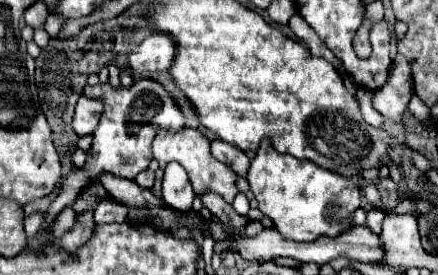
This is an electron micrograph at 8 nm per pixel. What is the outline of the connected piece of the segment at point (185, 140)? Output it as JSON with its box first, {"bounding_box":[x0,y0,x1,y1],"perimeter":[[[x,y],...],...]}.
{"bounding_box":[152,129,238,203],"perimeter":[[[160,129],[158,135],[154,137],[152,151],[154,151],[154,159],[158,161],[160,169],[164,169],[170,161],[180,163],[186,169],[186,173],[190,177],[190,183],[192,183],[196,193],[202,193],[208,187],[208,189],[216,191],[218,195],[222,195],[228,203],[232,203],[232,199],[238,195],[236,175],[232,173],[232,169],[228,169],[224,163],[220,163],[212,157],[210,141],[198,129],[180,129],[176,133],[168,133],[168,131]]]}

